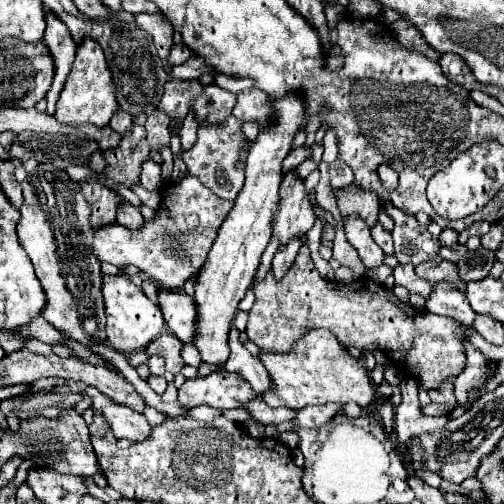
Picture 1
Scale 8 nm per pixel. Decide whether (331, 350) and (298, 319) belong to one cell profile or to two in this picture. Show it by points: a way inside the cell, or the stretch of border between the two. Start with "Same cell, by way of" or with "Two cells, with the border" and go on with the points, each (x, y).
Two cells, with the border (290, 349), (291, 345), (294, 345), (294, 342), (303, 336), (303, 333), (315, 329), (329, 330), (335, 336), (335, 339), (343, 347), (346, 347)

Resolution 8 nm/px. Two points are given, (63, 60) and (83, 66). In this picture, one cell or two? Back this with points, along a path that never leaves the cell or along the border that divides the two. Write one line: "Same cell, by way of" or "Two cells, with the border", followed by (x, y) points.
Two cells, with the border (54, 115), (55, 107), (58, 103), (60, 92), (64, 87), (66, 78), (70, 73), (71, 65), (73, 64), (75, 58), (77, 43)

